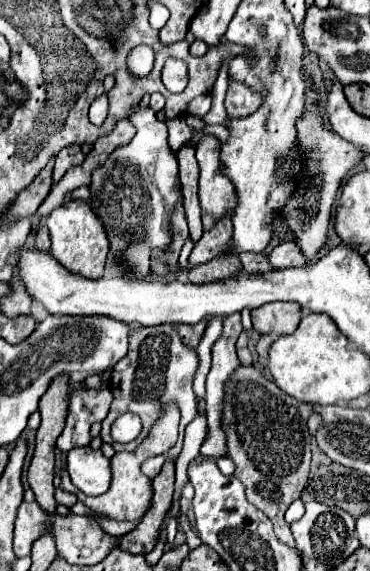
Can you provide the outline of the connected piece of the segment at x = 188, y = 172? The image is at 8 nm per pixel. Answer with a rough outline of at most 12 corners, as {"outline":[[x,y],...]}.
{"outline":[[192,143],[176,153],[190,237],[202,237],[198,163]]}

